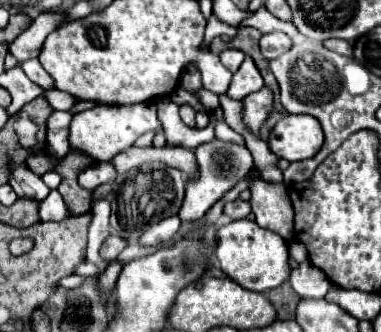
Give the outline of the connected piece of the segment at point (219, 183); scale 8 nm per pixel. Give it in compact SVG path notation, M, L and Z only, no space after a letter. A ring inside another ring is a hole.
M221 139L201 143L195 149L195 157L197 157L199 173L197 173L197 177L189 179L189 183L186 184L185 201L183 201L183 207L179 211L181 221L201 219L213 207L213 203L217 203L229 189L233 189L239 179L245 179L247 171L251 171L251 167L255 167L253 155L247 149L247 145L221 141Z

